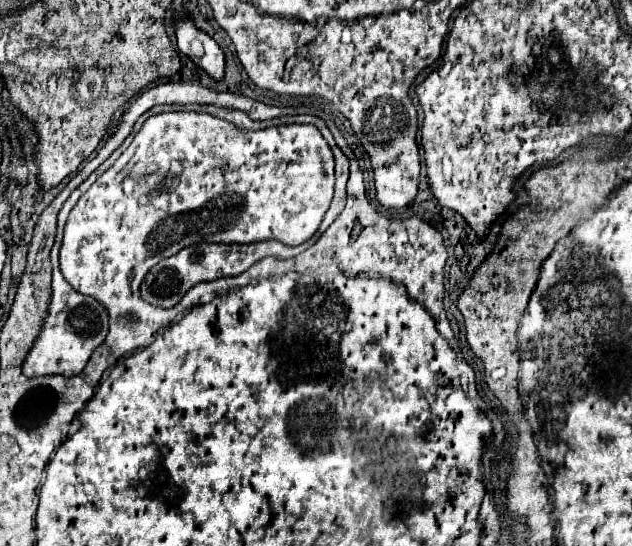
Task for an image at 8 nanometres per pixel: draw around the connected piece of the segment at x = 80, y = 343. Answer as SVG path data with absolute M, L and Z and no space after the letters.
M106 160L106 166L100 170L100 172L94 172L92 176L88 176L72 194L70 198L64 202L60 214L58 214L58 234L56 234L56 242L52 246L52 252L50 252L50 260L52 260L52 270L54 270L54 280L52 280L52 304L50 304L50 312L48 312L48 318L40 330L40 336L34 344L34 348L28 352L28 358L24 362L24 376L26 378L36 378L36 376L52 376L52 374L60 374L60 376L76 376L84 370L90 354L104 342L106 334L108 334L108 312L106 308L90 298L90 296L84 296L80 292L76 292L66 280L64 276L60 274L60 268L58 268L58 250L60 250L60 242L62 242L62 230L64 230L64 224L66 224L66 218L70 214L70 210L74 208L74 204L78 202L80 194L86 192L94 182L96 178L106 170L110 168L110 160Z

